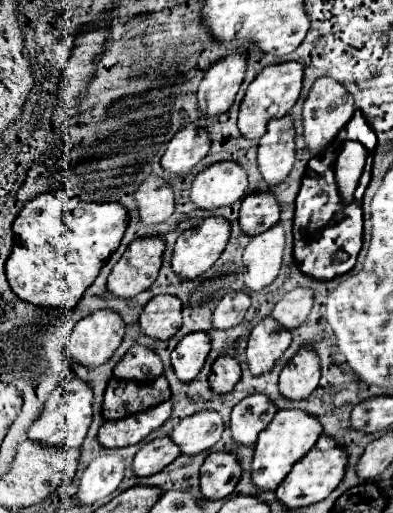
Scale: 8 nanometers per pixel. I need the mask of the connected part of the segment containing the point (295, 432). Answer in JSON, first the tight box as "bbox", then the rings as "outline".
{"bbox":[252,409,322,489],"outline":[[[280,409],[270,421],[270,425],[258,435],[254,463],[252,463],[254,485],[258,485],[260,489],[276,489],[290,473],[292,465],[314,447],[320,435],[322,435],[322,423],[318,421],[318,417],[310,415],[308,411]]]}

